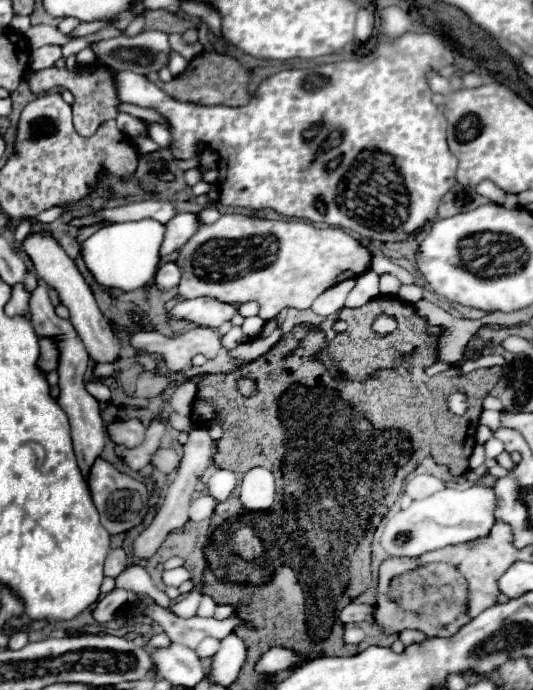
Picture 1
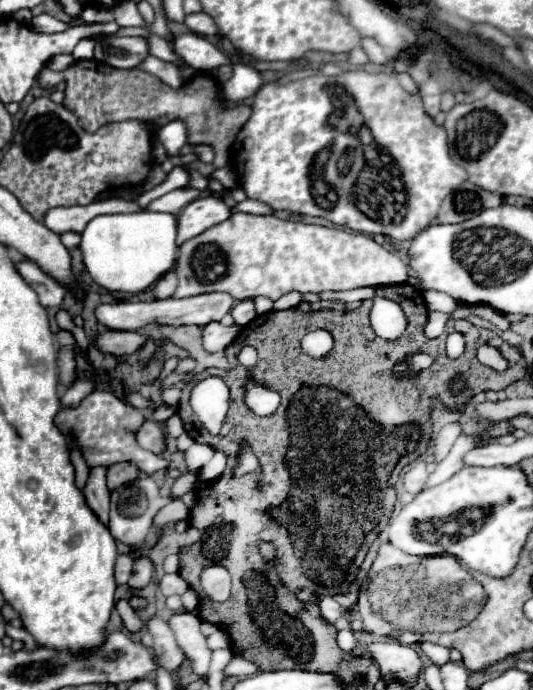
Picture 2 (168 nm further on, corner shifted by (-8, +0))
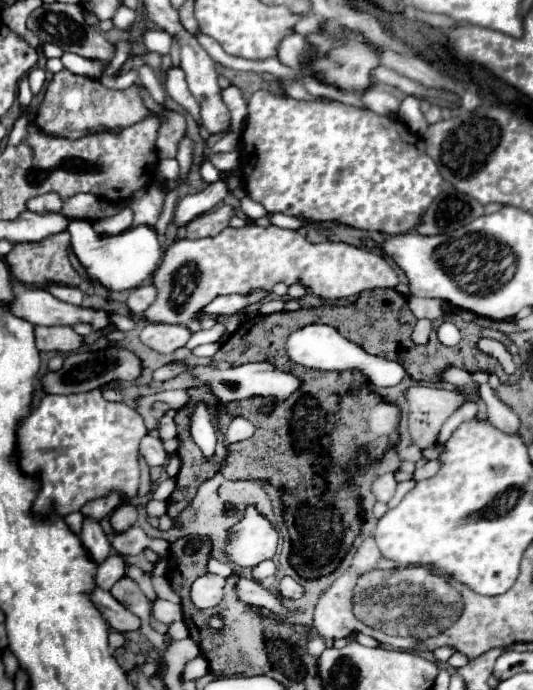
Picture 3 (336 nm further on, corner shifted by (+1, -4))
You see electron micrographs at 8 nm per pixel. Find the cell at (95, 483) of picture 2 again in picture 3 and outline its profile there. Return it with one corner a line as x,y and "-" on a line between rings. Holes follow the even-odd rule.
84,520
80,540
82,540
82,546
84,546
86,554
96,564
100,564
100,562
104,562
108,558
112,546
110,546
110,540
106,538
106,534
102,532
100,524
92,524
92,520

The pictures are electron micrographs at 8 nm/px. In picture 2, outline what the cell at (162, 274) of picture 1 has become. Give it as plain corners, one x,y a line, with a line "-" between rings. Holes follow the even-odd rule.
171,270
165,276
161,276
161,280
157,280
153,294
155,294
155,298
163,300
163,298
171,298
175,290
177,290
177,274

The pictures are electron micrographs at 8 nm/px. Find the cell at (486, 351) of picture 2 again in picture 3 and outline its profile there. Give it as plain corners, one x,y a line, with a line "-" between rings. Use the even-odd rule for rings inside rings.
482,338
478,342
478,348
482,352
490,354
492,357
496,358
496,360
502,364
502,368
504,368
506,374
514,374
514,372
516,372
516,364
514,364
511,354
500,341

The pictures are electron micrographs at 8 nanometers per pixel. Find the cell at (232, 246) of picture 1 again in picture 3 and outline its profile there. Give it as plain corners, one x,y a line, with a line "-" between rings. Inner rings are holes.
248,224
244,228
226,228
214,238
188,240
170,244
160,266
152,274
158,290
156,300
144,312
148,322
196,326
198,314
220,294
244,294
252,288
268,288
274,284
302,284
320,298
338,300
374,288
396,288
398,276
380,256
360,246
342,242
310,244
296,230
278,226
262,228

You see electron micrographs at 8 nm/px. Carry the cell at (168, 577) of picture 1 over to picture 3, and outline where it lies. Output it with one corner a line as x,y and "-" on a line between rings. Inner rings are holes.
130,526
130,528
124,530
124,532
114,532
112,538
110,538
110,544
112,544
112,548
114,548
118,554
132,556
132,554
140,554
144,548
148,548
150,538
144,534
142,528

